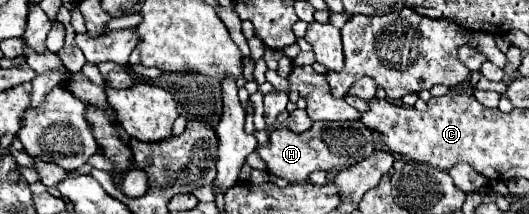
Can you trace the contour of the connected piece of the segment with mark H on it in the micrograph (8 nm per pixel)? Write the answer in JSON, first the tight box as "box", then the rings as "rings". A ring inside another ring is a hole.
{"box":[258,120,376,182],"rings":[[[362,120],[352,122],[314,122],[312,128],[304,134],[294,134],[288,128],[276,128],[270,132],[270,144],[258,146],[260,158],[268,164],[268,170],[274,176],[280,176],[288,182],[306,182],[308,176],[316,170],[338,172],[346,166],[358,164],[364,158],[372,156],[376,150],[376,132],[362,124]],[[324,134],[330,134],[330,146],[324,142]]]}

